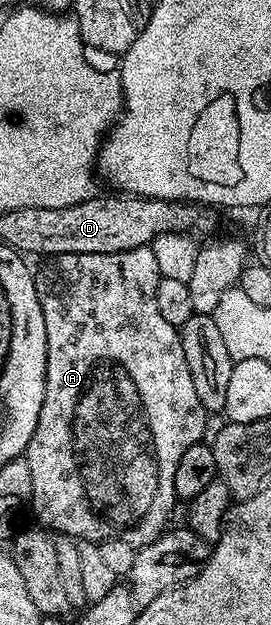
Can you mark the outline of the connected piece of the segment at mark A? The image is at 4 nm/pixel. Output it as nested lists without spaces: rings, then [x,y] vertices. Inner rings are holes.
[[[150,245],[137,247],[133,251],[117,251],[109,255],[57,255],[42,262],[43,270],[35,273],[35,286],[45,315],[47,336],[47,374],[45,375],[45,399],[41,403],[41,415],[37,419],[37,431],[29,439],[25,454],[29,471],[33,474],[33,495],[30,512],[40,526],[59,535],[74,537],[79,541],[107,541],[110,537],[125,539],[125,543],[142,547],[153,543],[168,528],[171,508],[177,505],[173,475],[177,475],[177,463],[189,447],[204,440],[209,414],[197,399],[193,388],[193,375],[189,375],[189,363],[185,363],[185,347],[179,338],[180,330],[161,315],[157,305],[159,287],[159,260]]]

